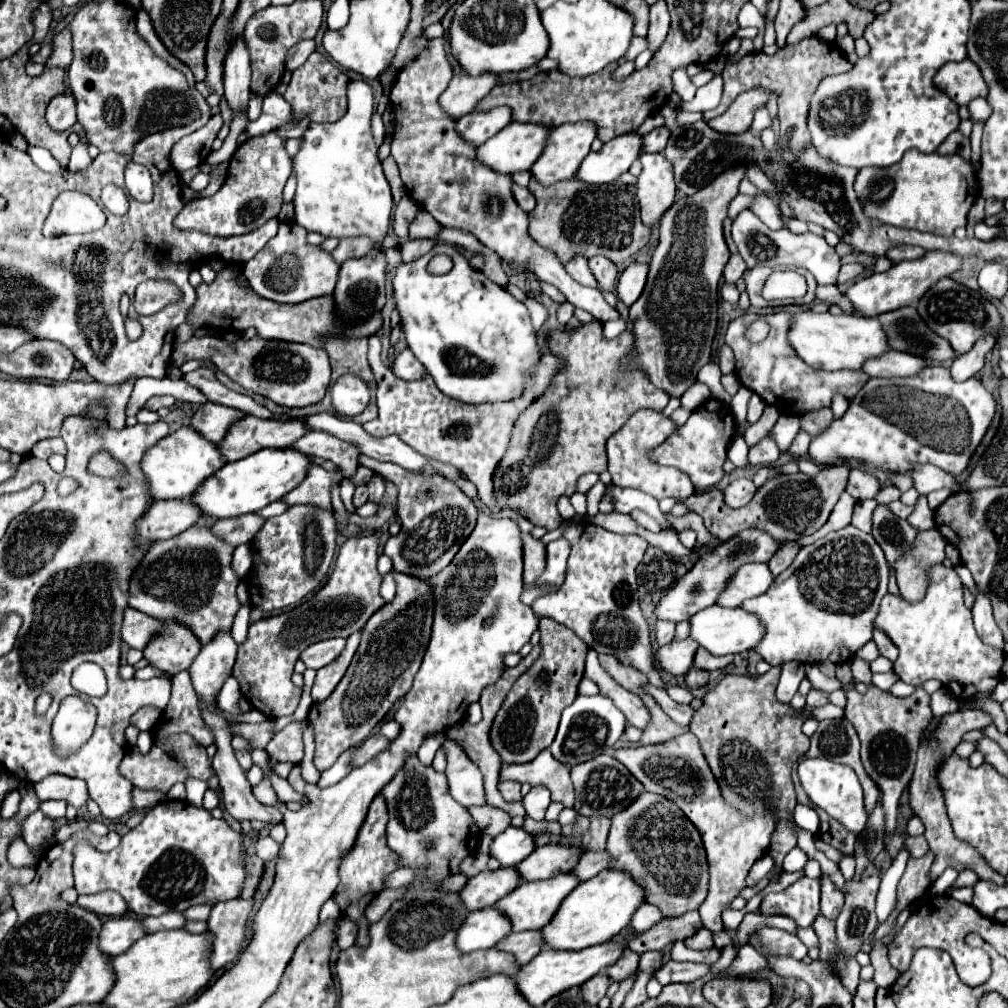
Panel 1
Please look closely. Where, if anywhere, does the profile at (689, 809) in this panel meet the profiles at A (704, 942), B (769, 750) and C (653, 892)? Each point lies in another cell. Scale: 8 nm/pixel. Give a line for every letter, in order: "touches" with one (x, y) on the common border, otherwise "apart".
A: touches (707, 929)
B: touches (716, 778)
C: touches (698, 833)

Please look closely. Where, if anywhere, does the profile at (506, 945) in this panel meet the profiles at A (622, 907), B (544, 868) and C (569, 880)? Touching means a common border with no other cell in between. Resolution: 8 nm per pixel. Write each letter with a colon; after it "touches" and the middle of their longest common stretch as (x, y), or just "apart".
A: touches (542, 939)
B: apart
C: touches (525, 930)

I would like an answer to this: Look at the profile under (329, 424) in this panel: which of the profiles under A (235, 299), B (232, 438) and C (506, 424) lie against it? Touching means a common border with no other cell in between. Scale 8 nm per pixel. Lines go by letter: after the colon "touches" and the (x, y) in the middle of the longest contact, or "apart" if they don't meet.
A: apart
B: touches (303, 422)
C: touches (413, 449)

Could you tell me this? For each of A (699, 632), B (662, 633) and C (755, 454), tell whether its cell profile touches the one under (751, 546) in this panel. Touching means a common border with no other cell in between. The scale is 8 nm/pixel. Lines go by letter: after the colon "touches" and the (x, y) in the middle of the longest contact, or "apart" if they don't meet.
A: touches (700, 610)
B: touches (667, 621)
C: apart

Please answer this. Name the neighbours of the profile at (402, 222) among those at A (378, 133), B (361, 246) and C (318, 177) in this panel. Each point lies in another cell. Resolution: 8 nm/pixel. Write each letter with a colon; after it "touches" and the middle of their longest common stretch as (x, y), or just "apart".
A: apart
B: apart
C: touches (391, 215)

